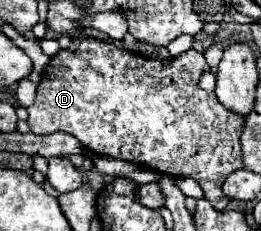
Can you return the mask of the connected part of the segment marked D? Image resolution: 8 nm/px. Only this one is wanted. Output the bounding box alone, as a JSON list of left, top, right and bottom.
[27,37,243,211]

